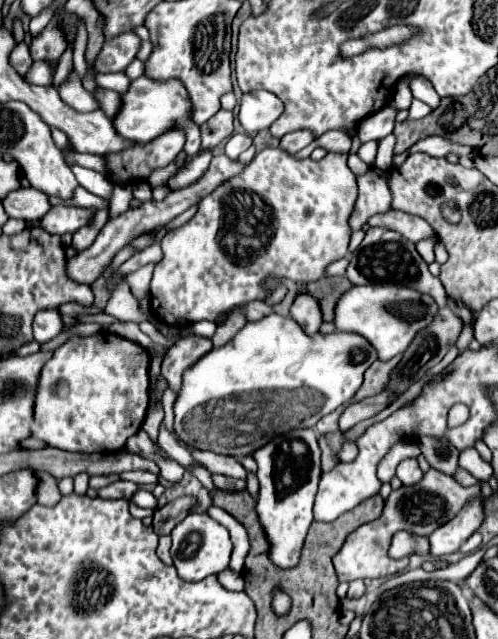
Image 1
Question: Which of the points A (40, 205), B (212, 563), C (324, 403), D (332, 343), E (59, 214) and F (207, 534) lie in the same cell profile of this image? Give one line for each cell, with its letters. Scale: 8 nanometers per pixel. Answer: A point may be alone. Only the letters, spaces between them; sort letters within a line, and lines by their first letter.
A
B F
C D
E

